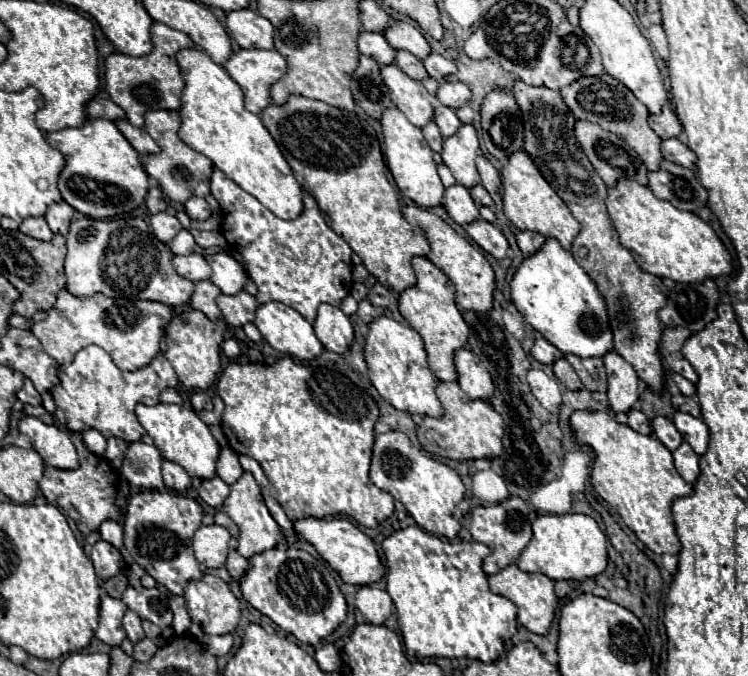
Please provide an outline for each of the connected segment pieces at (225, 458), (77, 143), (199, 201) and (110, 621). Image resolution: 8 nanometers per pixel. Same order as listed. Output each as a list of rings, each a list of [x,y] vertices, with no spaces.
[[[222,448],[222,454],[218,458],[218,476],[226,484],[234,484],[242,476],[242,466],[238,462],[238,454],[230,448]]]
[[[86,120],[82,128],[64,128],[46,134],[52,148],[60,150],[66,166],[60,174],[58,188],[62,198],[90,218],[114,218],[136,210],[148,192],[148,174],[140,162],[138,152],[122,136],[114,122]]]
[[[190,198],[186,202],[186,214],[192,218],[192,220],[208,220],[210,218],[210,206],[204,198]]]
[[[104,594],[100,604],[100,624],[96,630],[96,638],[104,644],[120,646],[120,642],[126,638],[126,632],[122,630],[122,616],[126,614],[126,610],[128,608],[122,600]]]

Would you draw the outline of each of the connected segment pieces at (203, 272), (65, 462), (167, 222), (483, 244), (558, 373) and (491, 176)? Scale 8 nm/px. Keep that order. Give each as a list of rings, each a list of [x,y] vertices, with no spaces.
[[[188,254],[188,256],[174,256],[172,260],[176,272],[190,280],[190,282],[200,282],[200,280],[208,280],[212,274],[210,264],[206,262],[206,258],[202,254]]]
[[[24,416],[20,420],[20,432],[30,436],[32,448],[44,458],[48,466],[60,470],[78,468],[78,454],[68,434],[56,426],[48,426],[34,416]]]
[[[158,212],[158,214],[154,214],[154,216],[150,218],[150,224],[152,224],[152,228],[154,228],[154,236],[156,236],[160,242],[164,242],[164,244],[168,244],[168,242],[182,230],[182,224],[178,222],[178,218],[176,218],[176,216],[170,216],[168,212]]]
[[[476,220],[476,222],[466,226],[466,232],[484,252],[492,254],[498,260],[506,258],[508,240],[504,238],[504,234],[494,224],[490,224],[486,220]]]
[[[566,358],[556,360],[554,366],[552,366],[552,370],[554,370],[554,376],[556,376],[568,390],[582,390],[582,388],[584,388],[582,382],[580,382],[580,378],[578,378],[578,374],[574,374],[574,370],[572,370],[572,366],[568,364]]]
[[[480,154],[480,156],[476,158],[476,168],[478,168],[478,172],[480,172],[482,186],[484,186],[490,194],[498,192],[498,188],[500,188],[500,174],[498,174],[498,170],[490,164],[490,160]]]

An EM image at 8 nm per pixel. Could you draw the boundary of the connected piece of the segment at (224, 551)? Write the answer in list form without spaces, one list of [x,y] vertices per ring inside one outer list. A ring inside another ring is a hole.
[[[218,524],[200,526],[192,538],[192,548],[200,564],[206,568],[220,568],[224,566],[230,550],[230,534]]]

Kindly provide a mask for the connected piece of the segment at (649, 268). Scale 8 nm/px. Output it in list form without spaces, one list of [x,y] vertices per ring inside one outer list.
[[[622,180],[610,190],[606,206],[620,236],[620,244],[632,252],[640,270],[684,284],[700,284],[706,278],[732,272],[732,256],[712,226],[696,214],[678,210],[670,202],[656,198],[648,186]]]

